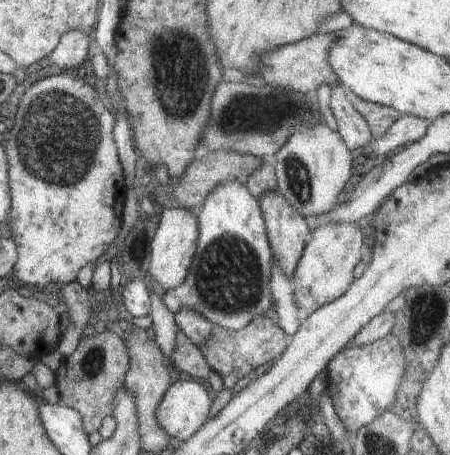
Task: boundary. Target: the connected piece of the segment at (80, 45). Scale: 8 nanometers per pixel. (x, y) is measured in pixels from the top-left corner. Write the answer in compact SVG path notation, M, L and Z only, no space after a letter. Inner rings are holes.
M69 30L61 36L56 49L38 63L36 67L43 63L57 64L63 70L80 72L88 66L87 55L89 50L90 35L83 34L81 30Z

